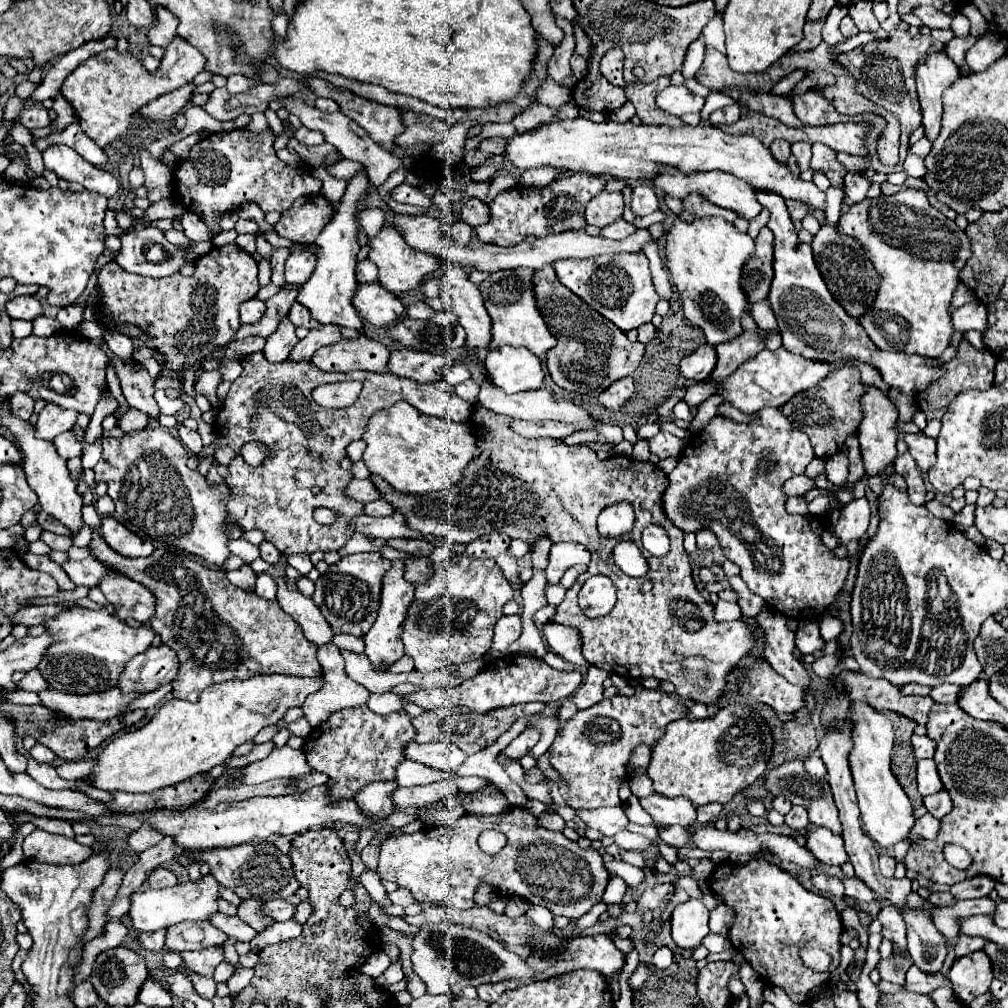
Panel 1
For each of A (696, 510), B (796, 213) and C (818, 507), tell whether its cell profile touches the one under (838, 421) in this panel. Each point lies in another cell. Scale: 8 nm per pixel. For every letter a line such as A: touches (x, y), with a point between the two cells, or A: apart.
A: touches (799, 430)
B: apart
C: apart

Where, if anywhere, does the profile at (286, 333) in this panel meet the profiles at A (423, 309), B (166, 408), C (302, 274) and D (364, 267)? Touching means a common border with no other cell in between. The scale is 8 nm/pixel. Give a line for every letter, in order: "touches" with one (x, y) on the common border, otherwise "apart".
A: apart
B: apart
C: apart
D: apart

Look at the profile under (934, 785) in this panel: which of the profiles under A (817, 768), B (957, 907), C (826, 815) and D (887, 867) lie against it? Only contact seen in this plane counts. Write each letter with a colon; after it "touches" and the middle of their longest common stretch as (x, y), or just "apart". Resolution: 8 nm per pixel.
A: apart
B: apart
C: apart
D: apart

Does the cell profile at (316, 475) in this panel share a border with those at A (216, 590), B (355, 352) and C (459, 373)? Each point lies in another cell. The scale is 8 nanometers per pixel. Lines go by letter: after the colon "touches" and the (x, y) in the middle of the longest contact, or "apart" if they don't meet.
A: apart
B: touches (347, 371)
C: touches (448, 382)

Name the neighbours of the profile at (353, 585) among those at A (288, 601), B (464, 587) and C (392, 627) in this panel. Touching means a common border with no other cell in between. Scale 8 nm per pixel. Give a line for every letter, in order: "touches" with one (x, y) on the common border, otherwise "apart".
A: touches (322, 615)
B: apart
C: touches (379, 599)

